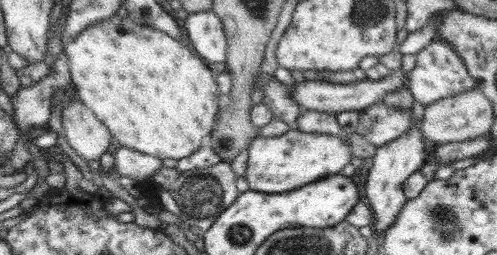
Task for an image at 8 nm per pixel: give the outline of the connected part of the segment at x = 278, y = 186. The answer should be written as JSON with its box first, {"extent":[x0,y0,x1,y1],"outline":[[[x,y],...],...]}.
{"extent":[245,129,353,194],"outline":[[[289,129],[275,136],[257,136],[250,143],[245,178],[251,190],[281,194],[295,190],[325,178],[339,174],[353,160],[353,151],[343,134],[333,136],[321,133],[304,133],[302,130]]]}

